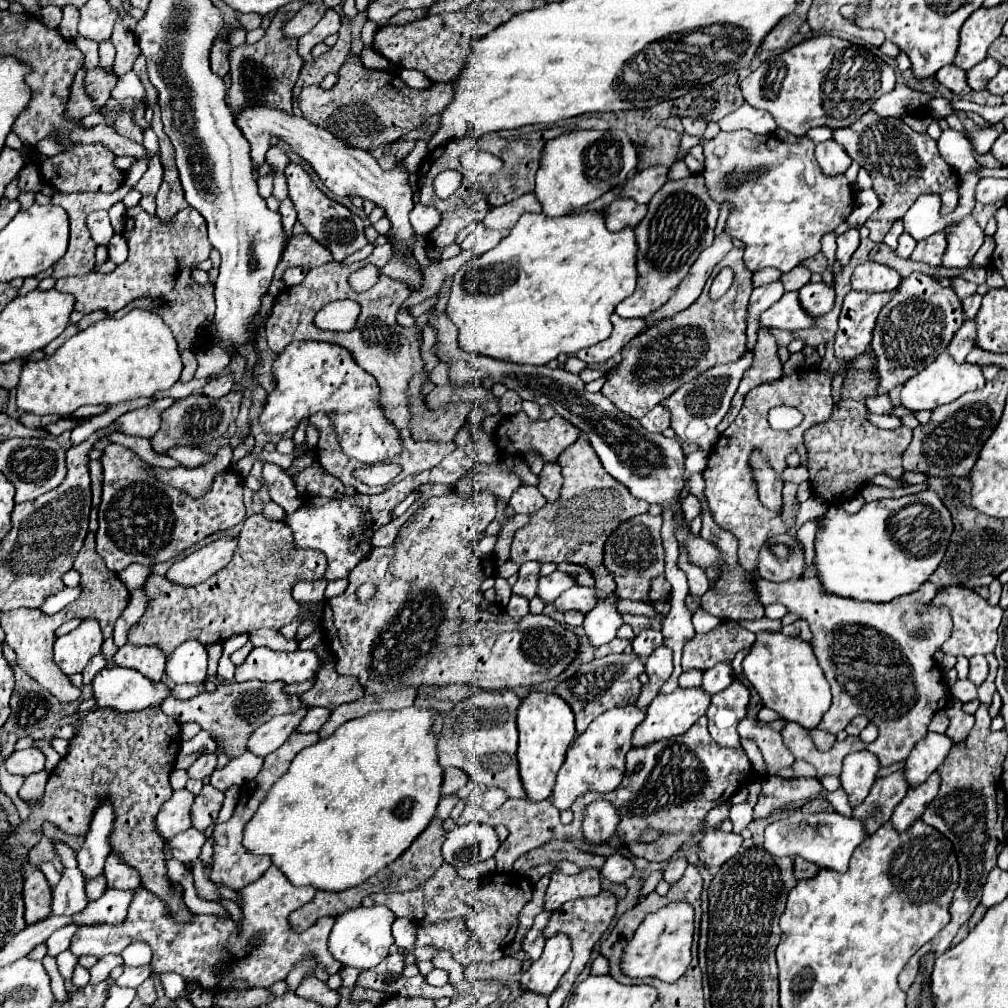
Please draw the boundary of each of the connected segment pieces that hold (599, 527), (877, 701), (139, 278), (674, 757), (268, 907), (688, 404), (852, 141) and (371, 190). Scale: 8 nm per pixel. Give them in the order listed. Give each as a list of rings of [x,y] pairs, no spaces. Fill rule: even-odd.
[[[583,436],[569,446],[557,462],[561,464],[565,478],[559,498],[555,502],[547,502],[535,514],[529,514],[529,522],[515,532],[511,560],[517,564],[527,560],[585,564],[593,570],[596,598],[602,600],[607,592],[615,588],[613,574],[603,564],[605,542],[621,522],[645,514],[649,504],[645,500],[637,500],[621,482],[605,472],[595,450]]]
[[[753,574],[751,584],[763,606],[781,602],[789,612],[795,612],[809,622],[815,656],[833,692],[831,710],[823,716],[817,730],[839,734],[845,730],[847,722],[859,714],[867,716],[879,728],[879,738],[871,744],[865,744],[859,736],[847,736],[823,754],[815,748],[805,730],[795,730],[795,724],[787,722],[781,736],[791,754],[797,760],[813,764],[817,770],[817,780],[825,776],[839,776],[841,760],[857,750],[877,754],[881,766],[905,760],[913,746],[925,738],[931,716],[945,708],[949,698],[949,690],[941,678],[933,654],[949,638],[951,618],[947,610],[923,610],[923,604],[927,606],[939,588],[925,582],[917,594],[905,594],[901,598],[893,598],[891,602],[875,604],[831,594],[815,576],[775,584],[759,574]]]
[[[137,204],[133,208],[127,208],[123,238],[129,244],[129,258],[125,264],[117,266],[111,274],[89,272],[85,276],[57,280],[55,290],[69,292],[75,296],[71,322],[79,322],[85,314],[101,308],[113,314],[115,310],[121,310],[135,298],[141,296],[157,298],[157,290],[159,290],[159,298],[171,304],[171,308],[167,312],[159,312],[159,316],[173,330],[179,350],[183,352],[193,342],[203,344],[205,324],[207,320],[213,318],[213,310],[215,310],[213,284],[199,286],[197,282],[193,282],[191,270],[197,266],[197,262],[207,260],[213,250],[213,246],[207,240],[205,218],[195,208],[187,206],[173,218],[173,222],[163,222],[157,216],[155,218],[149,216]],[[199,288],[203,288],[205,294],[201,294]]]
[[[705,716],[677,738],[633,746],[627,754],[627,772],[621,786],[603,796],[603,800],[615,806],[621,818],[615,834],[603,844],[621,836],[623,848],[637,858],[647,858],[649,862],[671,860],[685,844],[705,832],[707,812],[727,802],[741,788],[741,778],[747,770],[751,770],[751,764],[745,754],[723,748],[711,738]],[[645,830],[659,830],[661,836],[655,842],[641,842]]]
[[[269,866],[269,870],[251,882],[249,886],[237,890],[239,908],[243,912],[241,922],[235,922],[231,914],[225,916],[209,916],[209,914],[193,914],[189,922],[177,922],[173,914],[169,914],[167,902],[149,890],[139,890],[135,900],[129,906],[127,918],[121,924],[81,924],[71,940],[71,952],[75,956],[93,954],[97,958],[105,954],[121,954],[133,942],[147,942],[153,948],[153,960],[147,966],[125,966],[123,974],[117,978],[117,984],[137,988],[147,976],[177,972],[191,984],[199,984],[203,990],[227,990],[233,988],[233,982],[241,980],[247,988],[263,986],[285,980],[293,962],[301,960],[305,954],[315,954],[325,968],[335,974],[341,970],[341,964],[329,952],[327,940],[333,930],[335,918],[325,916],[319,918],[315,926],[305,932],[297,932],[289,924],[289,914],[303,904],[311,902],[315,896],[313,886],[293,886],[287,876],[277,868]]]
[[[747,350],[737,362],[713,366],[711,370],[701,374],[701,378],[687,382],[685,386],[681,386],[681,390],[677,390],[677,394],[673,394],[671,398],[667,398],[663,402],[671,410],[671,428],[683,442],[695,442],[697,446],[701,446],[705,450],[713,448],[713,444],[717,442],[715,428],[727,414],[731,398],[739,386],[739,380],[743,376],[743,372],[751,366],[751,362],[753,362],[753,350]]]
[[[871,110],[853,126],[835,130],[833,140],[839,142],[847,150],[847,154],[855,162],[859,162],[873,178],[873,190],[881,202],[881,206],[865,222],[865,226],[871,230],[869,238],[873,242],[883,242],[891,224],[897,218],[903,218],[921,194],[939,194],[943,202],[943,216],[951,214],[957,208],[957,172],[951,170],[951,166],[941,158],[937,142],[929,138],[929,134],[911,130],[901,118],[883,118]]]
[[[249,108],[243,110],[241,114],[235,116],[237,126],[241,128],[243,136],[251,144],[251,160],[255,170],[265,162],[265,154],[269,150],[269,138],[277,136],[279,140],[289,142],[291,150],[297,152],[301,158],[305,158],[321,182],[335,194],[335,196],[361,196],[365,200],[375,202],[377,206],[387,210],[387,218],[391,220],[391,230],[389,234],[395,236],[405,250],[411,250],[411,238],[413,238],[413,228],[409,224],[409,210],[413,208],[413,190],[409,186],[409,172],[403,166],[403,160],[399,161],[392,170],[383,172],[377,164],[377,160],[365,152],[357,150],[351,146],[345,146],[341,140],[337,140],[333,134],[327,130],[307,122],[305,118],[289,116],[281,110],[269,110],[269,108]]]

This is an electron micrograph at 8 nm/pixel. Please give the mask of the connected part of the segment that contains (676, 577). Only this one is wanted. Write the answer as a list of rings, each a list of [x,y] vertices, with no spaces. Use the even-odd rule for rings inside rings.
[[[663,512],[663,530],[661,530],[661,536],[663,536],[663,546],[665,546],[665,578],[669,580],[669,584],[673,586],[671,588],[671,610],[663,622],[663,644],[667,648],[673,650],[673,662],[675,662],[675,670],[671,674],[669,680],[665,682],[660,690],[660,694],[669,694],[678,688],[678,680],[681,675],[681,652],[683,652],[683,646],[695,636],[695,630],[693,630],[693,624],[691,624],[691,614],[689,610],[685,608],[685,596],[687,596],[687,578],[685,578],[685,572],[677,566],[677,558],[679,558],[679,546],[677,546],[677,540],[673,538],[673,522],[669,518],[669,512]]]

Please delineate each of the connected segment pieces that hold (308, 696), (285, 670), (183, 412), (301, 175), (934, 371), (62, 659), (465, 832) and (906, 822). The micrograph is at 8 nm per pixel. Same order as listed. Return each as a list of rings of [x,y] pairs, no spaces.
[[[321,668],[315,680],[315,686],[301,694],[301,702],[305,706],[325,706],[325,708],[337,708],[339,704],[353,702],[357,698],[363,698],[365,688],[359,684],[355,676],[341,676],[333,668]]]
[[[253,648],[247,660],[237,668],[235,680],[283,680],[303,682],[315,678],[319,670],[319,656],[315,650],[295,650],[295,652],[273,652],[271,648]]]
[[[231,390],[223,398],[205,398],[203,394],[191,394],[187,398],[175,400],[175,404],[169,406],[167,410],[163,410],[163,414],[161,414],[161,428],[151,438],[153,450],[163,454],[163,452],[177,448],[177,446],[203,448],[211,440],[221,438],[227,432],[229,424],[237,418],[239,400],[241,400],[241,392],[235,392],[235,390]]]
[[[287,164],[285,168],[285,176],[287,176],[287,184],[289,184],[289,198],[295,204],[297,210],[297,220],[305,226],[305,230],[319,242],[323,244],[331,254],[333,260],[343,262],[347,256],[351,256],[353,252],[357,252],[359,248],[363,248],[369,240],[365,238],[365,226],[363,220],[353,214],[349,208],[345,208],[343,204],[327,198],[307,176],[307,172],[299,166],[299,164]]]
[[[947,352],[939,354],[931,364],[927,364],[917,376],[909,378],[901,390],[901,404],[911,410],[935,410],[941,404],[949,404],[957,400],[959,396],[973,392],[977,388],[985,386],[985,378],[981,372],[981,366],[969,364],[969,362],[955,362]]]
[[[93,618],[83,620],[79,628],[55,642],[55,662],[67,676],[83,672],[87,662],[101,652],[101,646],[103,634],[99,622]]]
[[[469,822],[465,826],[455,826],[447,832],[443,844],[445,862],[465,868],[481,860],[491,858],[499,848],[499,838],[493,826],[481,822]]]
[[[933,772],[923,784],[911,786],[907,796],[903,798],[903,802],[895,808],[895,812],[891,816],[893,826],[897,830],[907,830],[917,818],[921,818],[921,814],[925,812],[929,802],[937,796],[939,786],[941,786],[939,772]]]

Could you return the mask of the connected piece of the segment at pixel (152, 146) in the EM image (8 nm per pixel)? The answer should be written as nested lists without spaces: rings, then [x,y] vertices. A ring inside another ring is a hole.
[[[147,126],[147,130],[143,132],[143,146],[147,148],[147,154],[149,154],[149,156],[151,156],[151,154],[155,154],[155,152],[159,150],[157,136],[155,136],[155,132],[153,132],[153,128],[151,128],[151,126]]]

